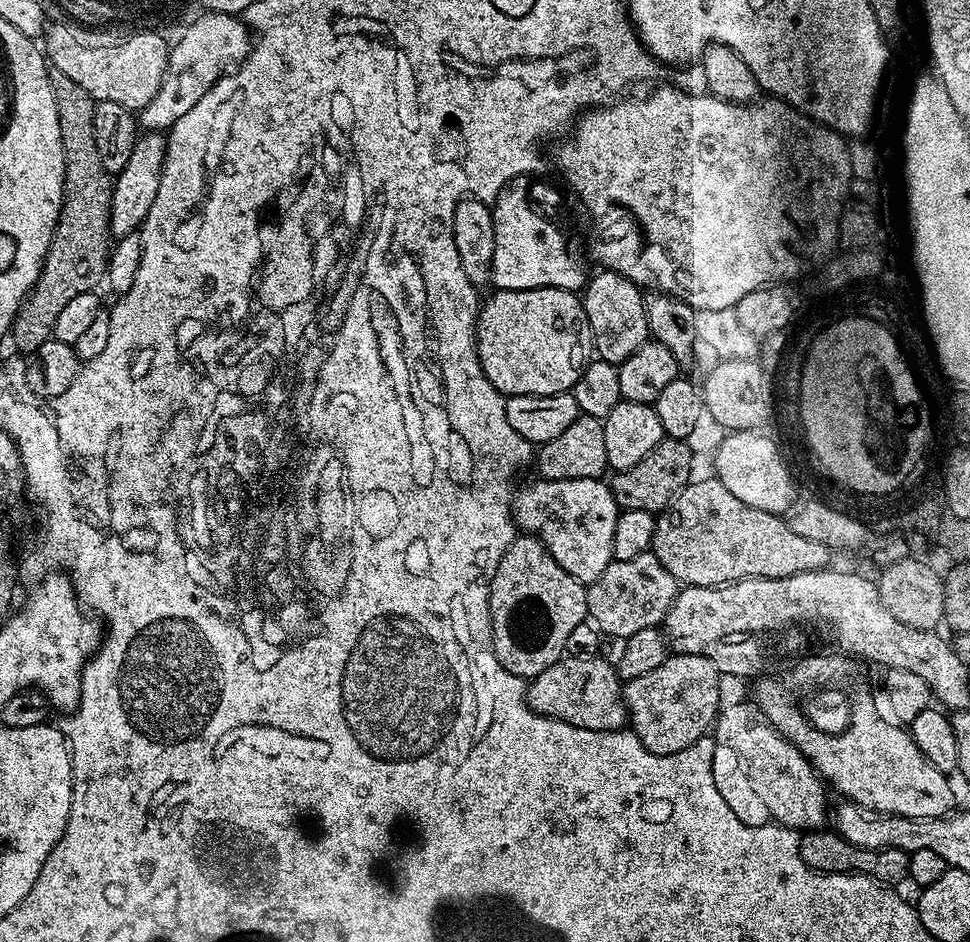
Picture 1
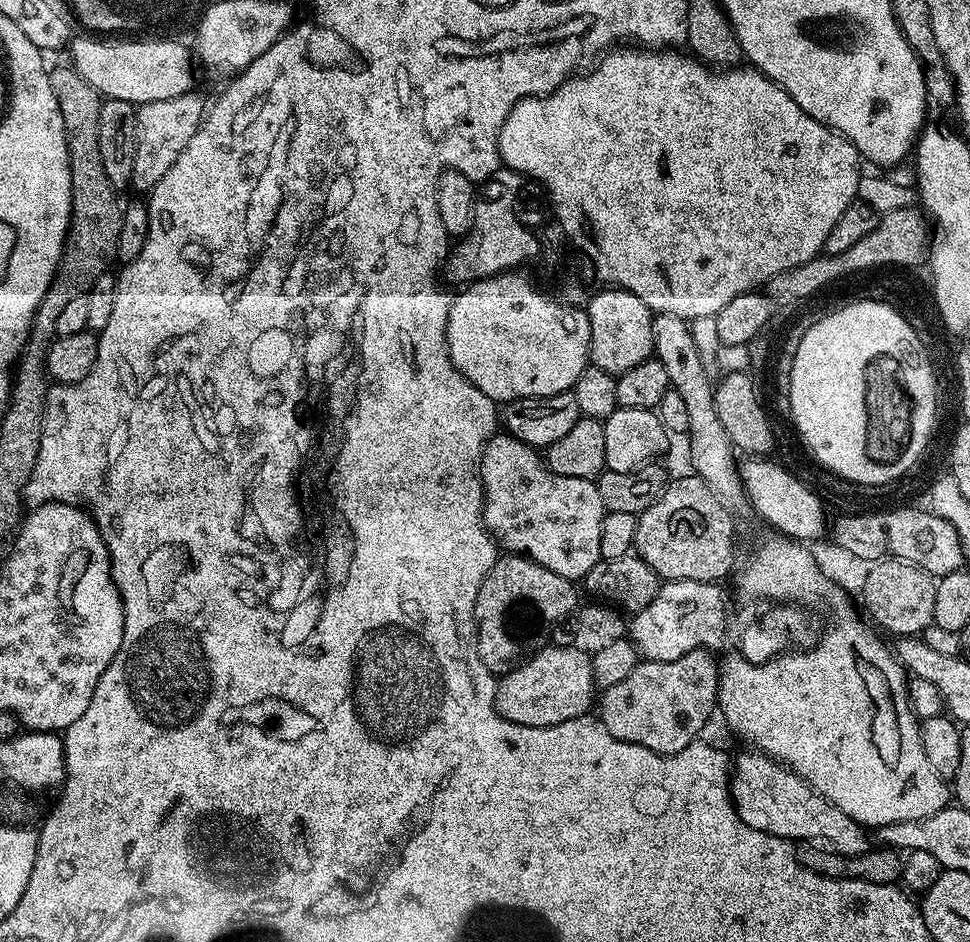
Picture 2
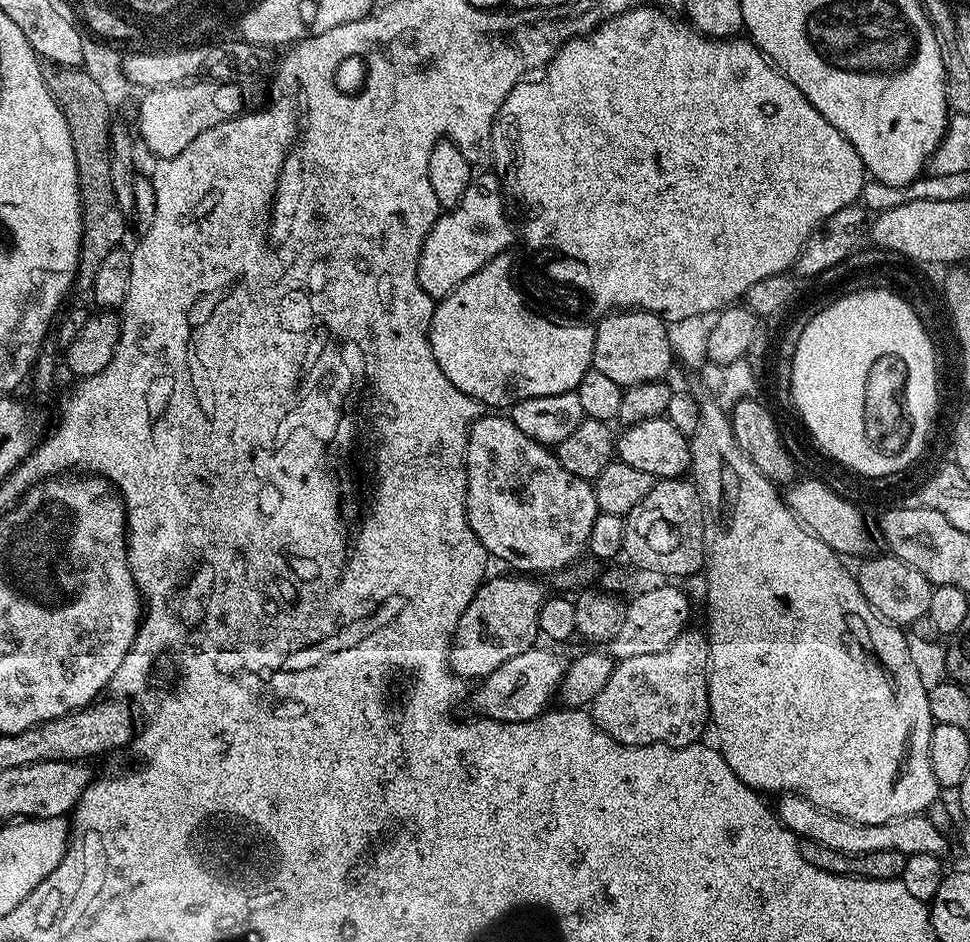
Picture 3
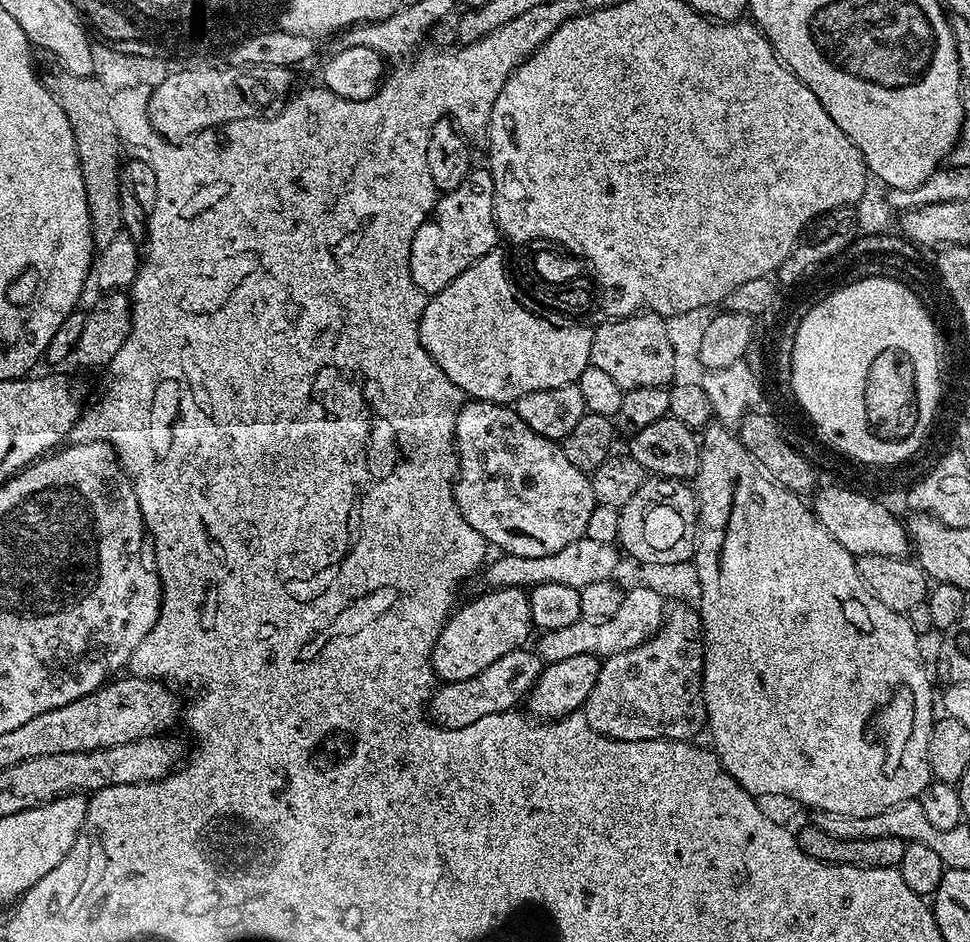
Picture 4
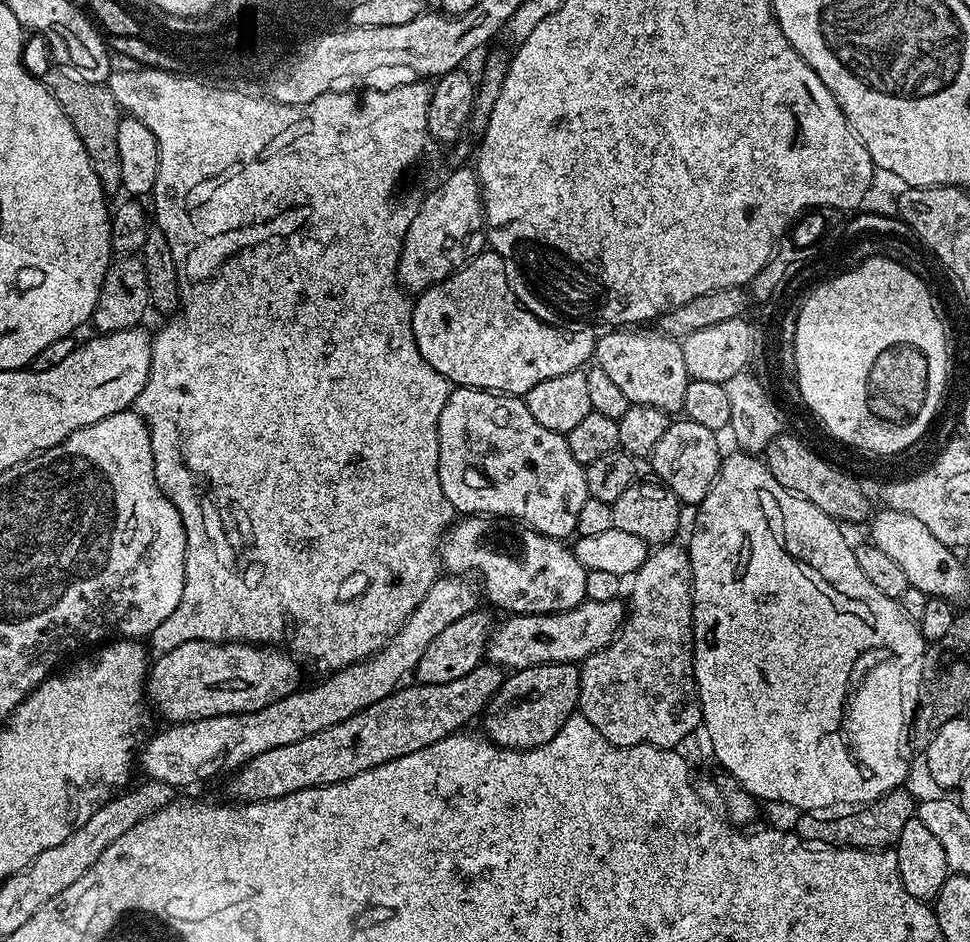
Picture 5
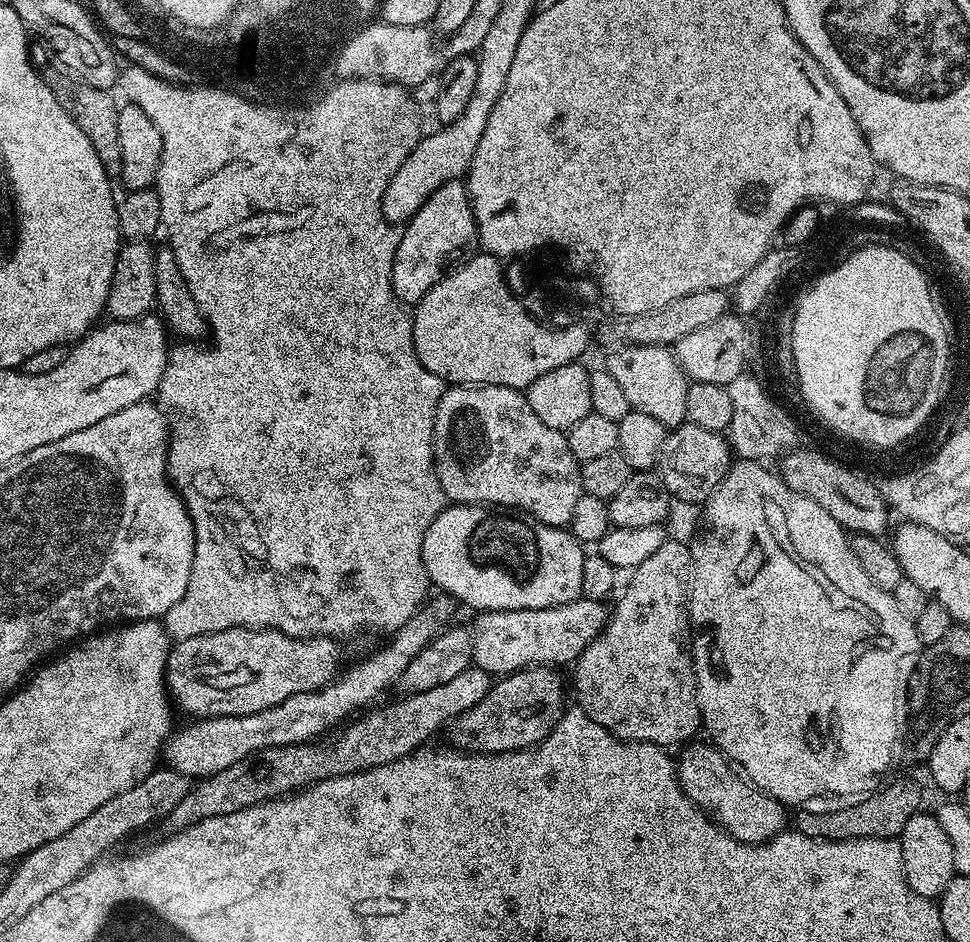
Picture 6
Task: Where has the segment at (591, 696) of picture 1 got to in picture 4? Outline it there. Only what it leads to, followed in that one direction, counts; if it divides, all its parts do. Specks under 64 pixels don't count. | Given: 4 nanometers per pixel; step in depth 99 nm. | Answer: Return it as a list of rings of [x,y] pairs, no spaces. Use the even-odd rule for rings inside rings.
[[[517,650],[498,658],[498,662],[490,662],[482,674],[474,674],[469,680],[441,683],[432,704],[440,720],[450,725],[467,724],[470,720],[515,709],[516,700],[523,701],[527,697],[542,671],[541,657],[535,651],[524,651]]]

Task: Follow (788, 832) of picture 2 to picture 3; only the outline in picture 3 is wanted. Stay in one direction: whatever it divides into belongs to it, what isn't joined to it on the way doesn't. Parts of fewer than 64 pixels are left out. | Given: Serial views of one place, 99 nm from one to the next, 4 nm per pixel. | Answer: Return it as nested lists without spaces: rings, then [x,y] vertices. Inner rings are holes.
[[[784,794],[779,797],[778,819],[785,828],[798,838],[813,840],[822,846],[830,846],[830,850],[844,852],[847,856],[861,856],[870,854],[874,850],[898,850],[905,857],[919,852],[943,853],[944,838],[924,814],[890,818],[890,822],[877,824],[859,824],[836,816],[832,812],[825,812],[817,804],[795,794]]]

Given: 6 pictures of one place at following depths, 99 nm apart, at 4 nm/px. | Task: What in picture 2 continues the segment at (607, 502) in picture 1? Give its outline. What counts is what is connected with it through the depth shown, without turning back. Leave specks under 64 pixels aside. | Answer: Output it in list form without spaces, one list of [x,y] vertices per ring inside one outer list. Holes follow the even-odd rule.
[[[497,434],[484,445],[480,481],[484,487],[483,525],[505,553],[528,556],[534,562],[546,566],[546,570],[554,570],[554,574],[573,582],[583,581],[591,567],[598,563],[598,538],[602,538],[605,511],[593,481],[554,474],[537,449],[511,434]]]

